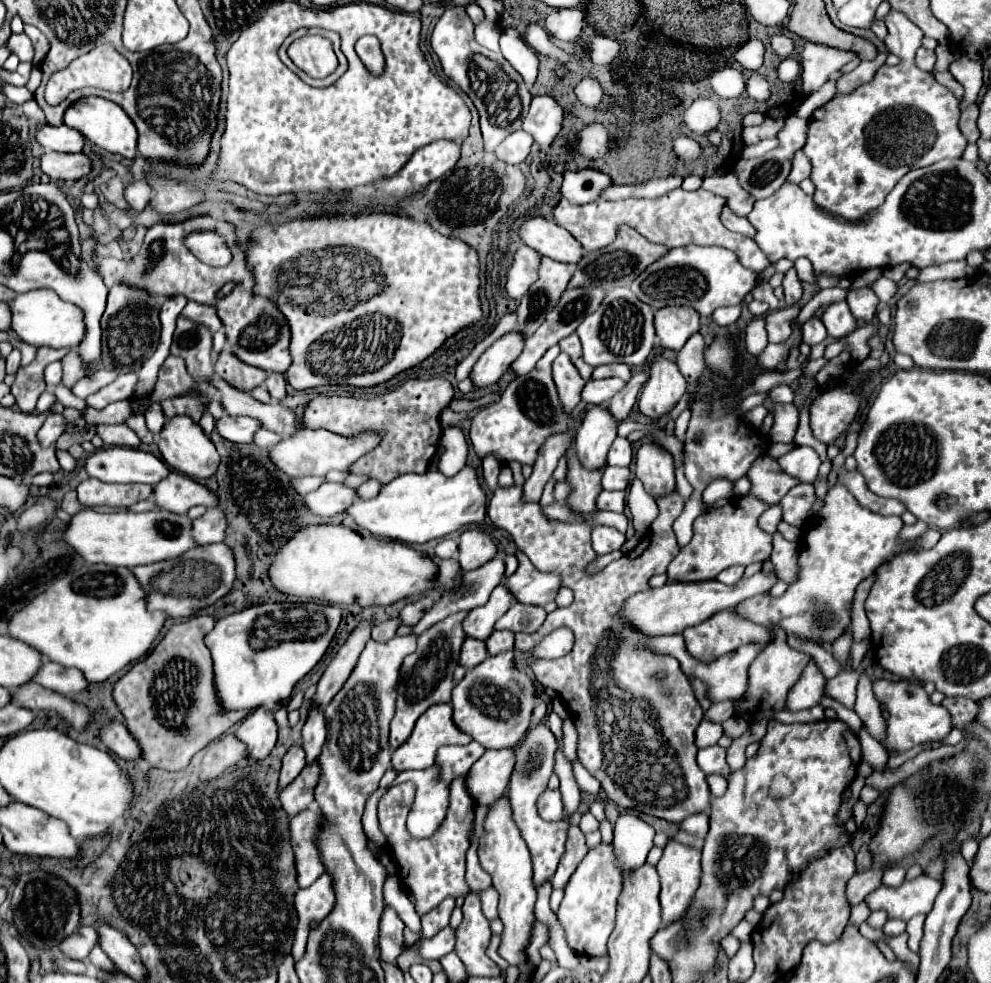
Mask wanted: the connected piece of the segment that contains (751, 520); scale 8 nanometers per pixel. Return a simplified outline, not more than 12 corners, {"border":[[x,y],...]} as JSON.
{"border":[[734,497],[694,521],[668,565],[670,581],[708,581],[764,563],[768,509]]}

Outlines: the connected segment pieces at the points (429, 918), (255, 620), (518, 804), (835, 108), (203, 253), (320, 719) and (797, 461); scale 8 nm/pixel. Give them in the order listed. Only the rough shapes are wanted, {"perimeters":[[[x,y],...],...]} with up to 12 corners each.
{"perimeters":[[[454,899],[422,915],[422,935],[432,937],[444,929],[454,911]],[[258,605],[204,641],[222,707],[286,701],[322,659],[338,605]],[[546,723],[514,749],[508,795],[532,855],[534,885],[556,873],[568,821],[544,821],[536,801],[554,771]],[[884,17],[894,67],[810,119],[814,201],[860,221],[908,171],[962,157],[958,99]],[[192,231],[184,243],[202,263],[224,267],[232,259],[226,239]],[[322,711],[310,713],[302,727],[300,747],[306,765],[318,759],[326,741]],[[812,447],[778,459],[782,471],[804,483],[816,479],[822,461]]]}

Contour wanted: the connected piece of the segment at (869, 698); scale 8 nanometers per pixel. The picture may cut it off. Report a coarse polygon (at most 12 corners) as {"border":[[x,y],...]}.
{"border":[[864,671],[858,679],[856,713],[878,741],[884,739],[884,717]]}

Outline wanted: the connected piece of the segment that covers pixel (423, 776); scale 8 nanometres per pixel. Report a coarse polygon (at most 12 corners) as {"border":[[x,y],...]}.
{"border":[[438,769],[402,771],[394,785],[412,781],[414,803],[406,829],[430,837],[448,809],[448,785]]}

